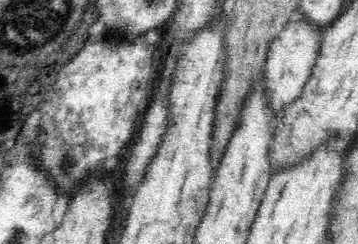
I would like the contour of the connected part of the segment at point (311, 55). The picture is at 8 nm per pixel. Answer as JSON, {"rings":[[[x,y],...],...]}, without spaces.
{"rings":[[[295,16],[283,25],[278,36],[271,40],[262,77],[266,83],[264,97],[270,103],[274,114],[277,114],[284,105],[290,106],[302,94],[318,58],[321,33],[322,28]]]}

